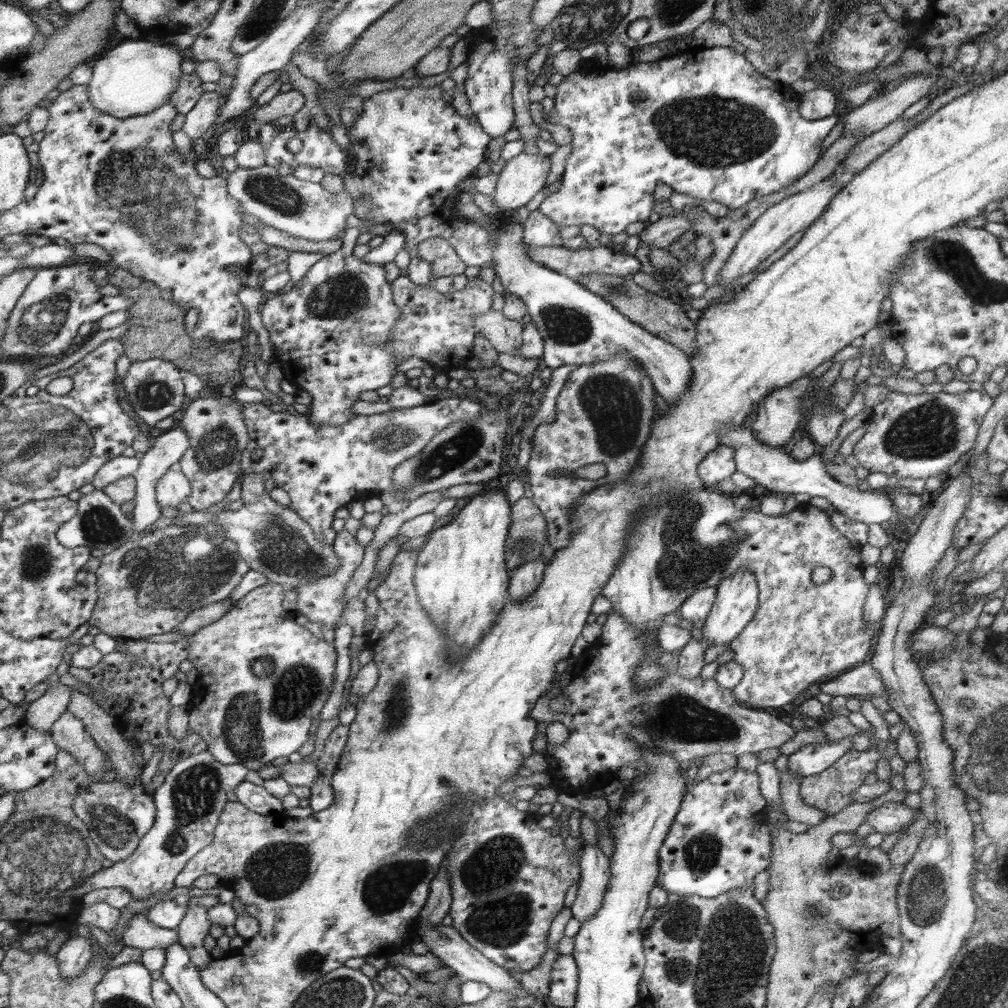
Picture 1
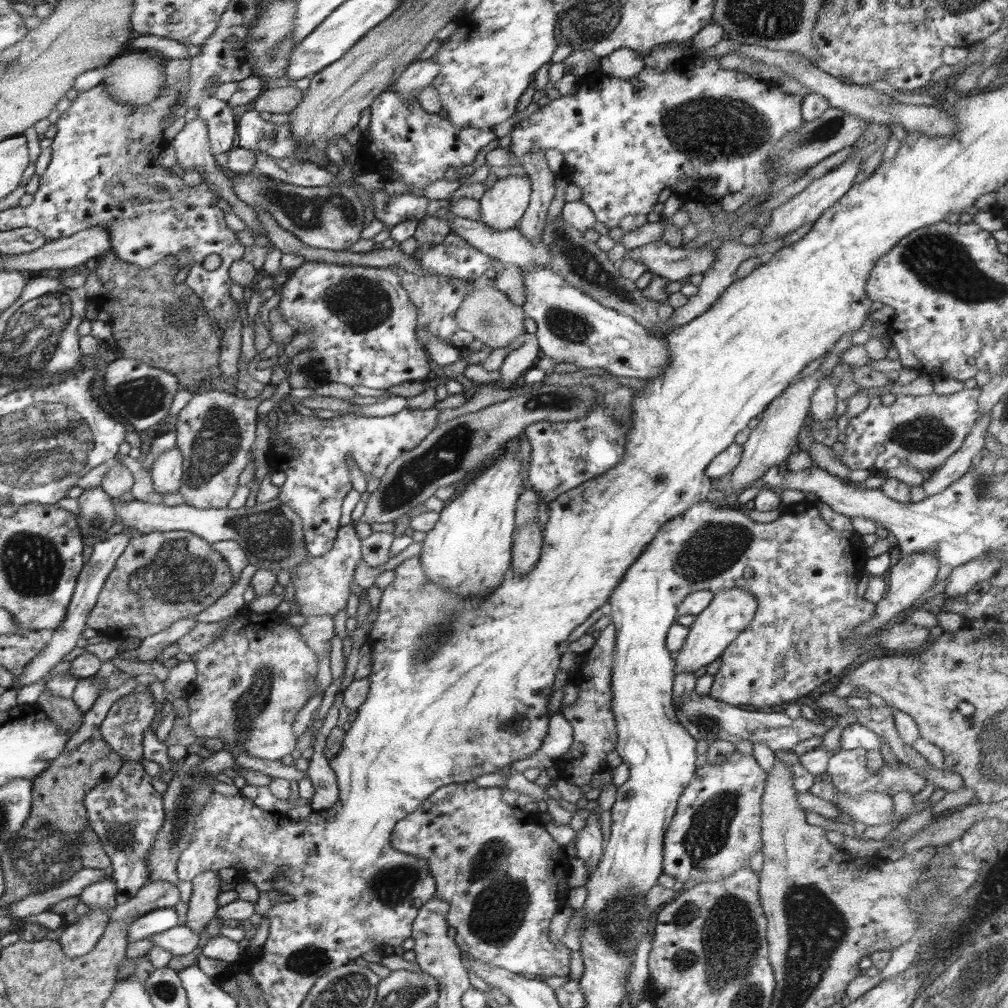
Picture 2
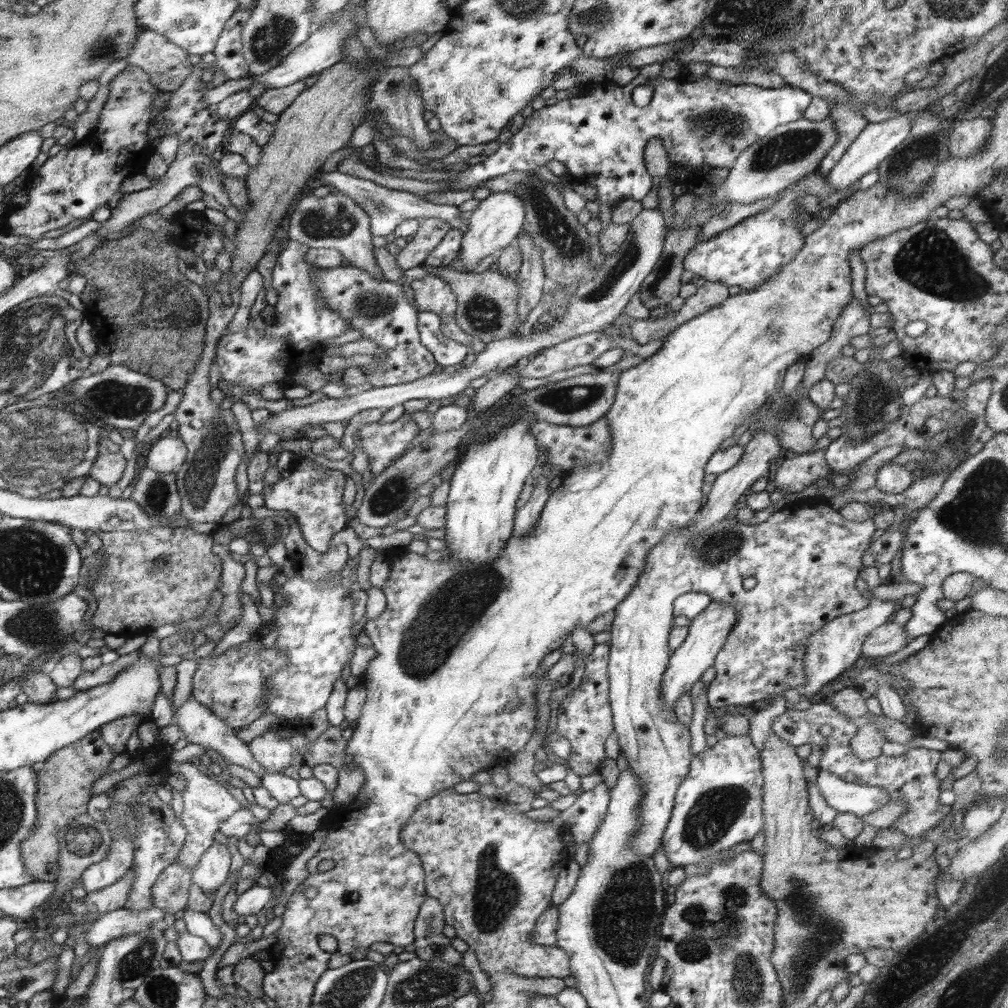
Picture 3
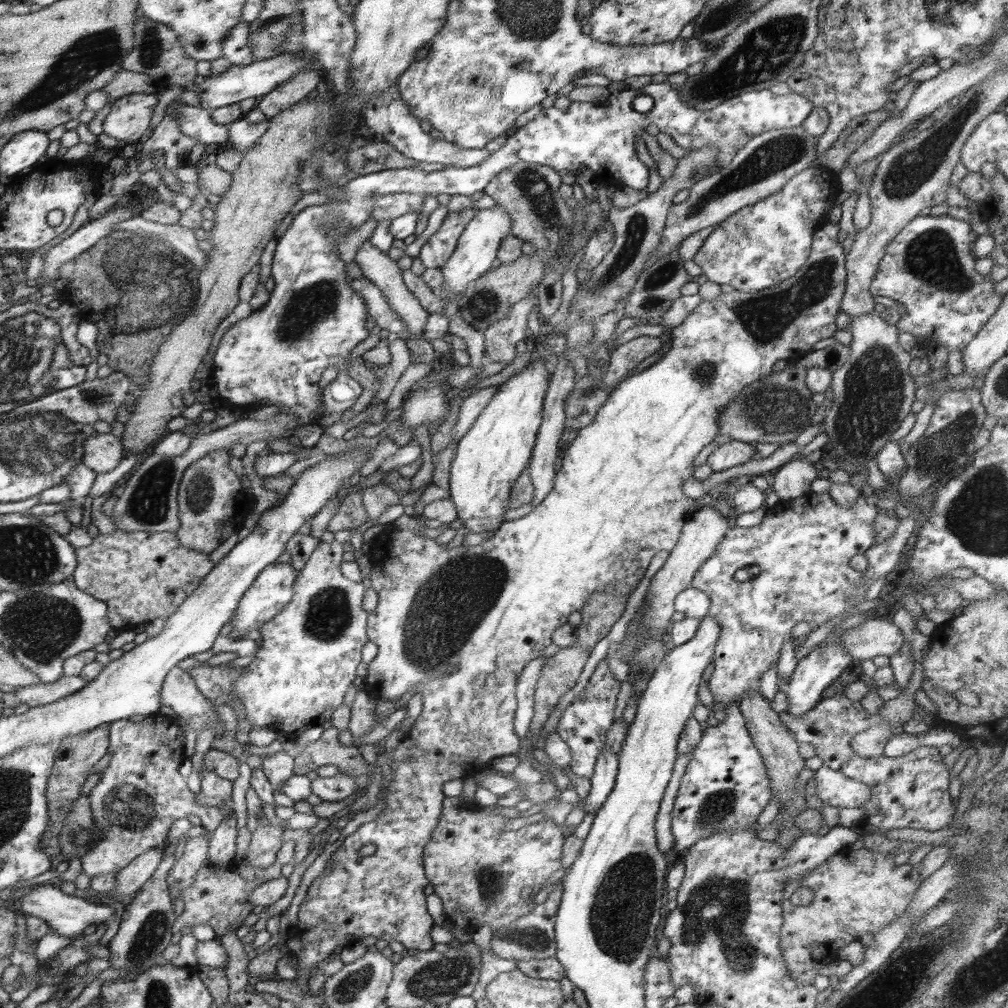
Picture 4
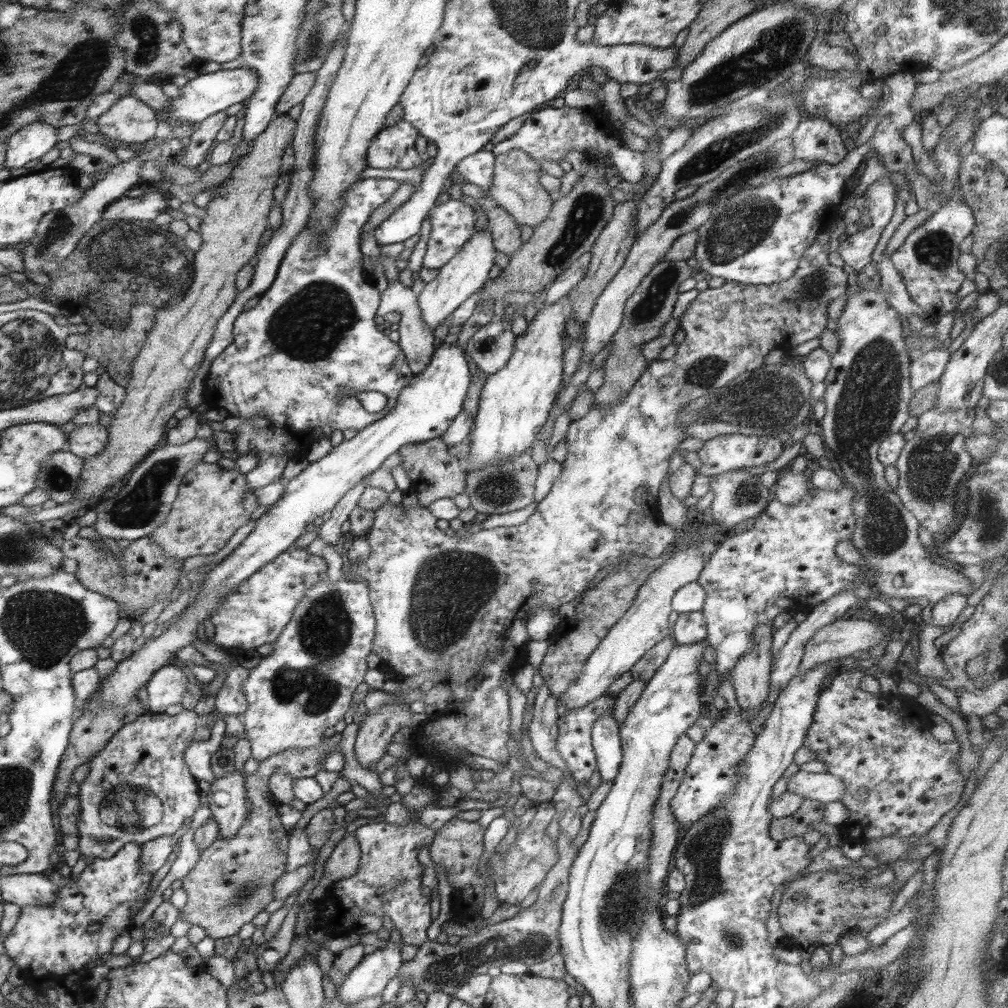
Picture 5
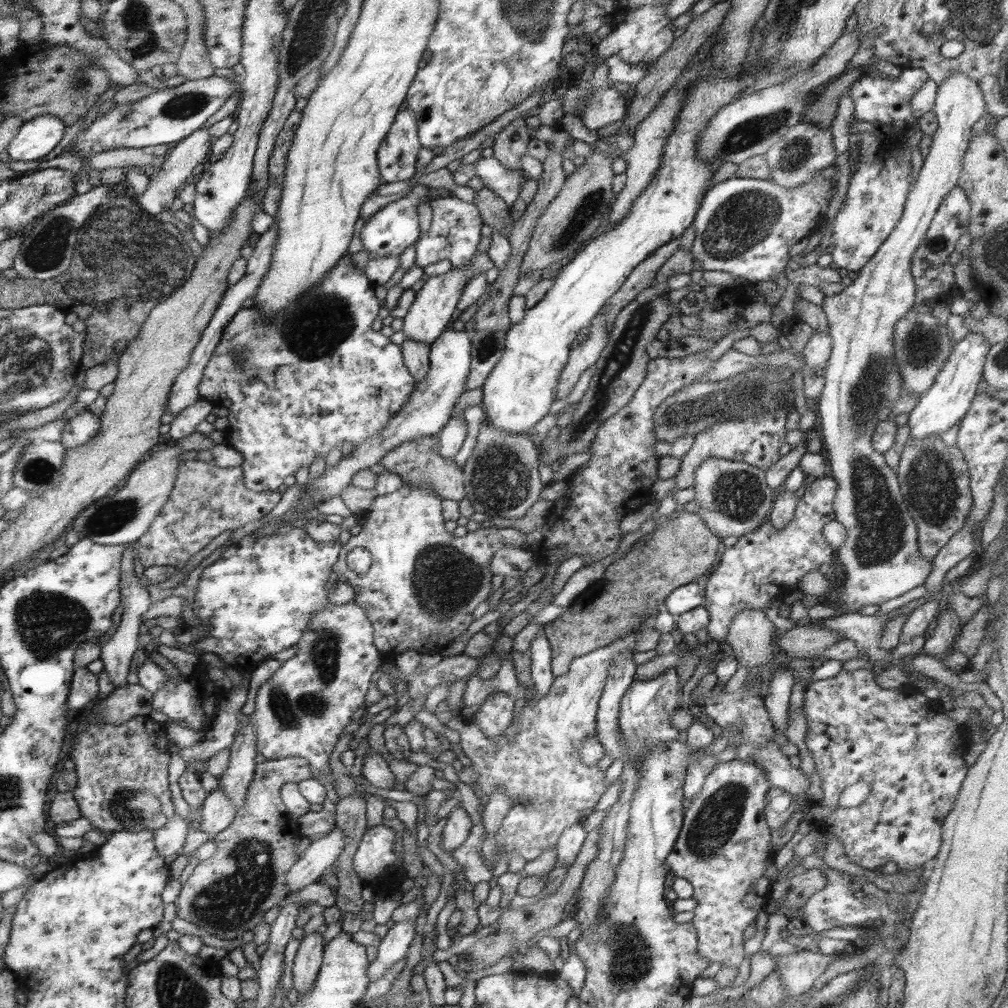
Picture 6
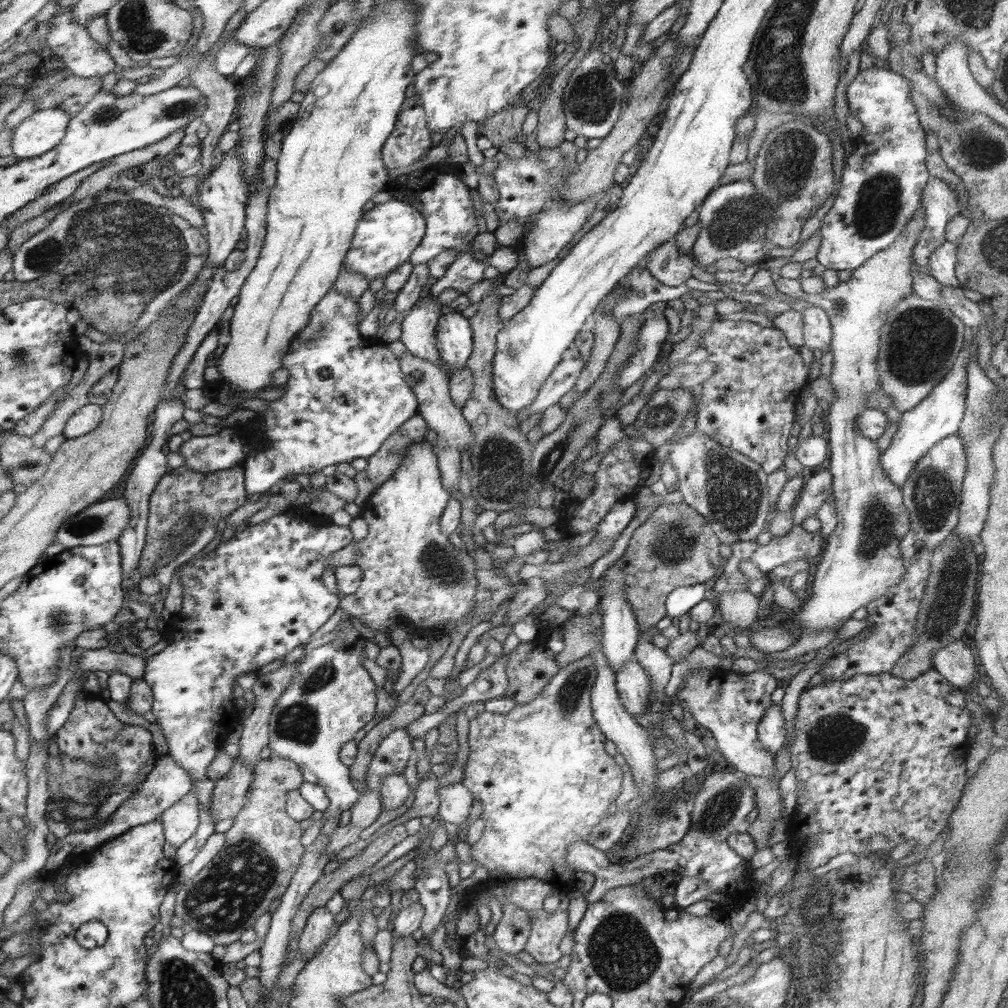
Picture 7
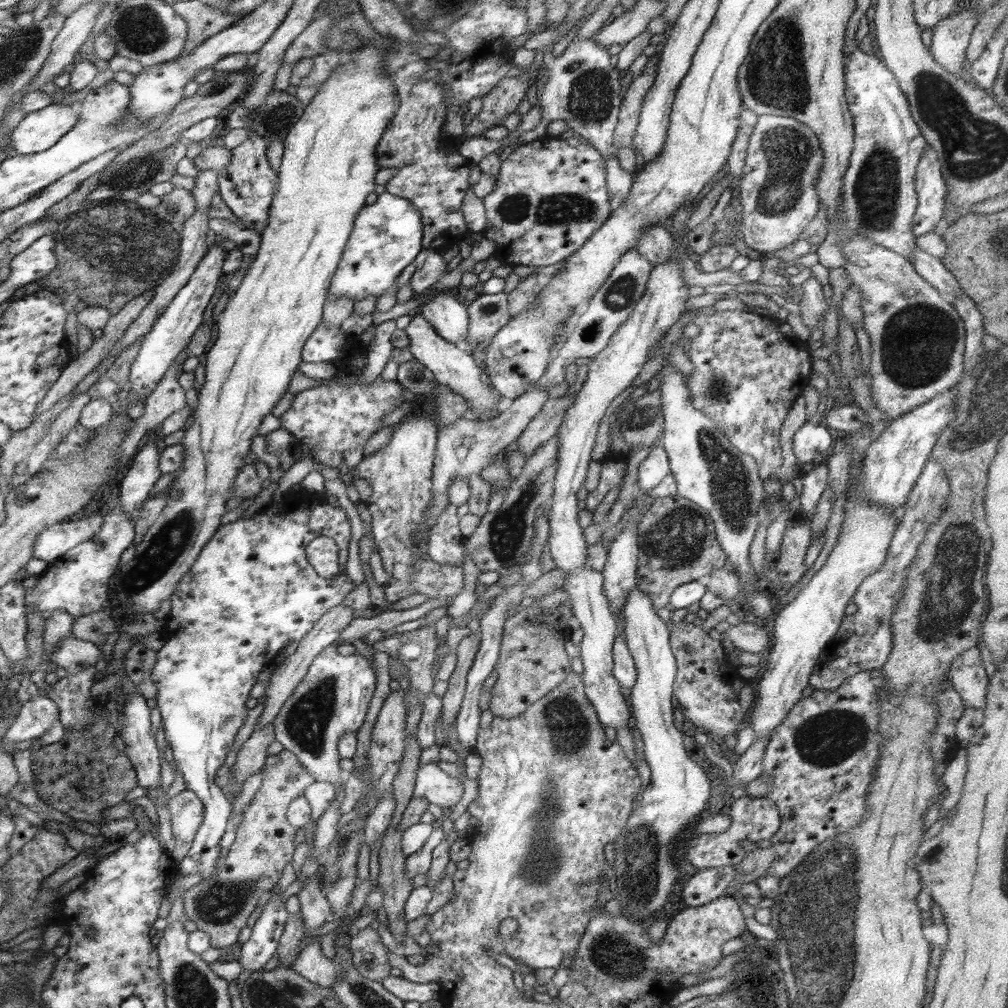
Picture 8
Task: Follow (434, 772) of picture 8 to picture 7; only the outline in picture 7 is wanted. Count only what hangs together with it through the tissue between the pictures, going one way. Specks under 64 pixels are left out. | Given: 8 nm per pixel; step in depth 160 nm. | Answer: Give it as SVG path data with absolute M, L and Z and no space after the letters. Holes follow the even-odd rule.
M462 782L446 787L439 786L437 793L441 800L439 815L442 823L450 823L459 827L472 811L474 795Z

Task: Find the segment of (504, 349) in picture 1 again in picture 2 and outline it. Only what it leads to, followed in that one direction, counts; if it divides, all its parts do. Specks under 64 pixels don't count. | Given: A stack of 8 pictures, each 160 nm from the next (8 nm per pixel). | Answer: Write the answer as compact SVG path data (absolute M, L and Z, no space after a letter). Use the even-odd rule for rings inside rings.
M485 278L475 281L475 288L465 296L455 319L462 330L471 332L476 340L483 342L499 356L502 349L508 348L518 336L526 333L523 322L527 316L521 306L516 306L504 292L496 287L488 287L487 283Z

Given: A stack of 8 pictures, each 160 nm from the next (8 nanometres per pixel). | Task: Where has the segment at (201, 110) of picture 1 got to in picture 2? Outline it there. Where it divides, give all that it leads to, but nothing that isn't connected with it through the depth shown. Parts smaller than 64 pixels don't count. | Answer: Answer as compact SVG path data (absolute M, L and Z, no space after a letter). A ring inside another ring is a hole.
M197 117L195 120L185 124L184 128L176 134L176 137L169 144L174 146L174 150L176 150L177 165L175 170L177 173L182 174L186 171L200 171L203 174L202 183L210 183L211 187L214 188L214 191L218 192L218 196L222 196L222 199L230 204L232 212L240 217L253 232L264 234L264 230L258 221L258 214L256 214L252 207L246 205L236 197L236 194L233 191L230 173L227 170L220 171L218 169L218 162L211 152L208 130L206 124L202 122L202 118Z

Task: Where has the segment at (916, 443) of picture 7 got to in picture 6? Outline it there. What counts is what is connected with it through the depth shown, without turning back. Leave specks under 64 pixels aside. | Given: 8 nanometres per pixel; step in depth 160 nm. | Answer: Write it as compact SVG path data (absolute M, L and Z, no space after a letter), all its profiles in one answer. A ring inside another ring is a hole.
M969 333L964 340L953 346L950 358L936 375L934 384L922 394L918 404L909 414L907 426L911 430L910 439L923 439L925 436L946 432L966 416L977 395L976 390L983 376L985 357L990 349L990 341L978 333Z

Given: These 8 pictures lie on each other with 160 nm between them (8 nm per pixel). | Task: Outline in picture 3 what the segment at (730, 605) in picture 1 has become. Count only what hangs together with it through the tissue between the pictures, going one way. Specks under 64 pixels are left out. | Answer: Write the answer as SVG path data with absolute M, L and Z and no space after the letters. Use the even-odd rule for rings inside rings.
M712 601L711 604L692 620L688 626L688 634L684 642L675 649L669 658L668 666L662 677L660 692L665 698L666 704L673 710L673 704L680 696L686 696L697 681L710 666L715 663L715 658L723 647L730 631L734 629L738 621L738 614L732 606L722 602Z

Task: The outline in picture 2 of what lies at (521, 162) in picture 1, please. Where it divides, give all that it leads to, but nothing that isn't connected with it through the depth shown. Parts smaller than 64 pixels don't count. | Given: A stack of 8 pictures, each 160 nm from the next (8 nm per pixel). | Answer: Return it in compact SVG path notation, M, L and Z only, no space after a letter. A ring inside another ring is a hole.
M528 175L498 179L478 200L482 222L499 231L516 227L529 206L531 186Z

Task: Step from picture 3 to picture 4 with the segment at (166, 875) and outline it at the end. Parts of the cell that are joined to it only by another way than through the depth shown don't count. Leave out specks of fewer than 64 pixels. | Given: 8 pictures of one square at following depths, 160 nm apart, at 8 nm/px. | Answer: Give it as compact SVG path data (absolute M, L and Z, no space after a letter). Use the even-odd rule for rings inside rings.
M196 835L188 838L182 856L175 861L167 874L167 885L180 891L190 886L198 869L207 860L208 847L207 836Z

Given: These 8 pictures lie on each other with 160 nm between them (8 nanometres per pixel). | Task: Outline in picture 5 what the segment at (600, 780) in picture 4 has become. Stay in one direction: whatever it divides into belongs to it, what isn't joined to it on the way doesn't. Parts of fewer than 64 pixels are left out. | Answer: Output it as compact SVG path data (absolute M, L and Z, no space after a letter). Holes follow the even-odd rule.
M613 710L598 717L592 727L591 737L597 760L597 771L604 782L613 781L619 773L623 759L619 726Z

